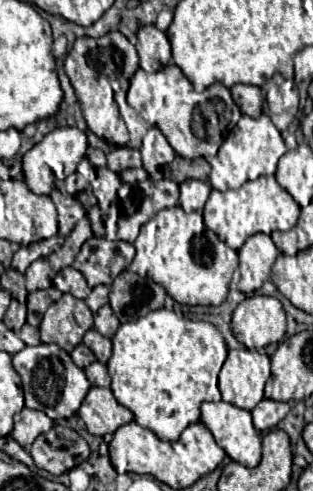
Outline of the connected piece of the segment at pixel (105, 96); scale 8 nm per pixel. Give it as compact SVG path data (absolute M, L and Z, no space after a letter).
M110 32L102 38L88 36L78 38L64 62L64 72L74 86L88 128L98 138L104 138L106 142L116 146L140 148L142 138L148 130L148 124L142 120L142 116L132 106L128 106L127 93L120 86L118 79L132 78L136 70L138 70L136 48L120 32Z

